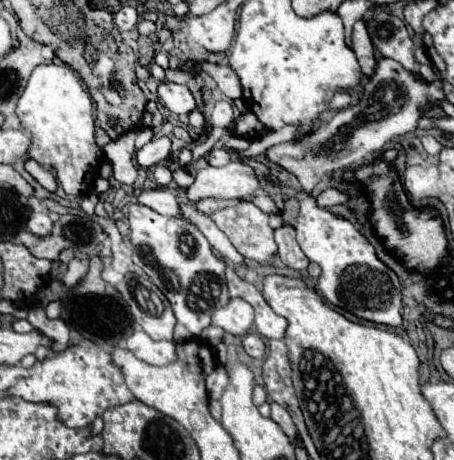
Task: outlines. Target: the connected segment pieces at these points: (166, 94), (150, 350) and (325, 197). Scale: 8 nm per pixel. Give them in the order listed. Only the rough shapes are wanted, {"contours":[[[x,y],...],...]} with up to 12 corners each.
{"contours":[[[160,82],[158,98],[174,114],[196,108],[182,84]],[[136,330],[124,340],[140,360],[166,366],[176,360],[176,344],[152,340]],[[326,188],[318,194],[316,200],[322,208],[334,204],[346,204],[350,196]]]}

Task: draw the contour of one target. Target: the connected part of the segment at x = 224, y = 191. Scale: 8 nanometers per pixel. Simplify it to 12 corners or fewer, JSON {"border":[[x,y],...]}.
{"border":[[242,160],[206,166],[186,188],[190,200],[240,198],[258,190],[258,176]]}

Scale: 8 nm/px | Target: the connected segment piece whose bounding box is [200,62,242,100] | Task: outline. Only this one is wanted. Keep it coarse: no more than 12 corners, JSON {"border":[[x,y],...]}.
{"border":[[200,64],[218,88],[232,100],[242,96],[242,86],[230,66]]}

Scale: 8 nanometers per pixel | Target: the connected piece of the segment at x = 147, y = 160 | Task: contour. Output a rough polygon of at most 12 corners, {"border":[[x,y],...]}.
{"border":[[154,138],[136,150],[140,168],[164,162],[170,154],[170,140]]}

